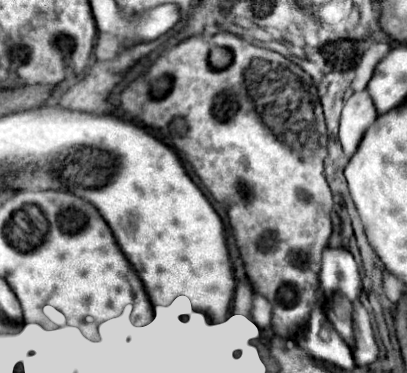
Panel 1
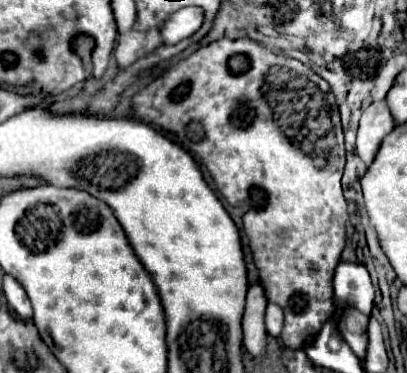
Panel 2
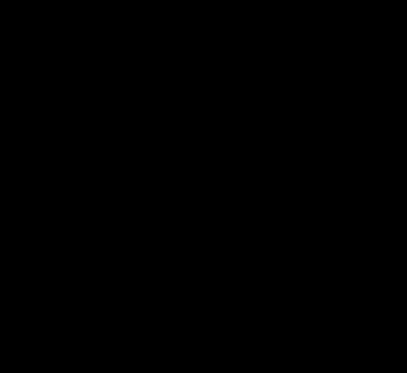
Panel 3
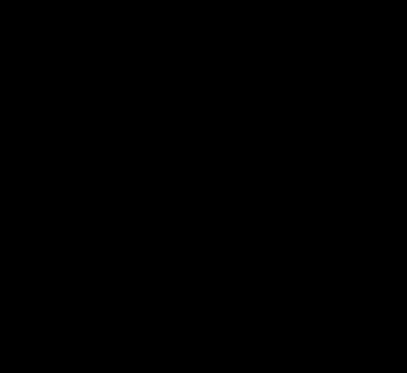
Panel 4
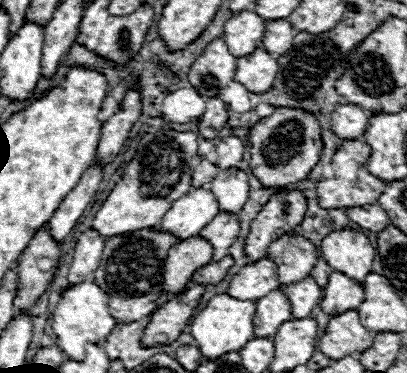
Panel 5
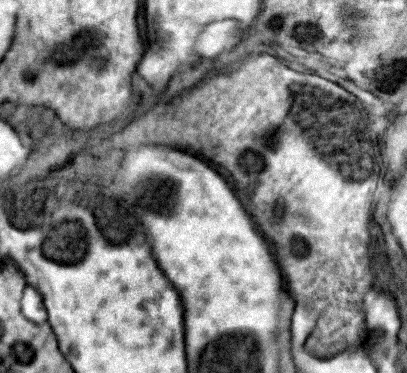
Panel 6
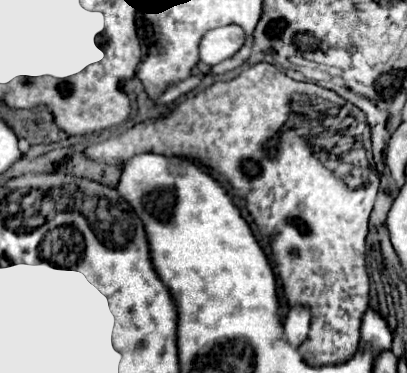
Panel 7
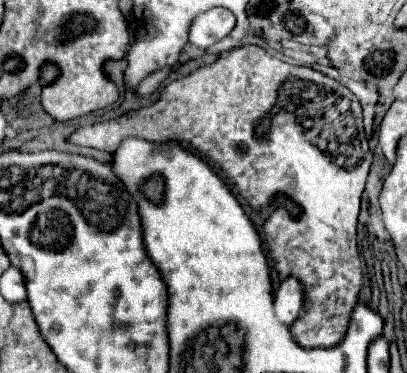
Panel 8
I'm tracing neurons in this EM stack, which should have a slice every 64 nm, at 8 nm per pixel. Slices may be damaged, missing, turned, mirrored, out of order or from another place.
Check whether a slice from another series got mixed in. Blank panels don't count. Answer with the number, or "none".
5

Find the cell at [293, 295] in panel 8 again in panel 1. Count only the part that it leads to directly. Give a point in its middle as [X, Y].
[261, 311]

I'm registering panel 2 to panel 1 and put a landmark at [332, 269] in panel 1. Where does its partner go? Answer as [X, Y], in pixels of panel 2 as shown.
[344, 278]

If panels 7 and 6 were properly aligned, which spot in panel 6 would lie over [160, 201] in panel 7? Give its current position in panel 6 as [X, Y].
[166, 196]

